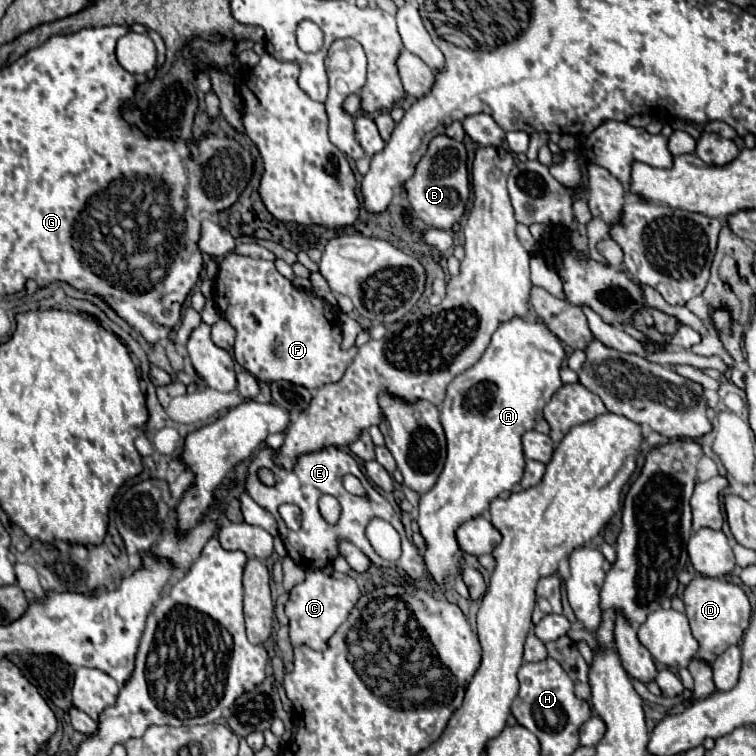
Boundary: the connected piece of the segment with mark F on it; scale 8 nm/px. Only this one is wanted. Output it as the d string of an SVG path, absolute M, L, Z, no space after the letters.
M228 254L214 280L214 302L222 316L234 326L234 358L258 382L292 382L308 390L318 390L342 378L352 362L342 352L342 328L334 314L326 314L320 298L312 298L292 286L276 272L272 262Z

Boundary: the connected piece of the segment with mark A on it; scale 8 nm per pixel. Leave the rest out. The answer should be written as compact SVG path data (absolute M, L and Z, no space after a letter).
M514 316L506 322L500 322L498 330L492 334L492 342L482 354L482 358L456 376L452 384L448 386L446 400L440 410L440 420L446 432L446 442L448 442L448 456L444 470L428 492L420 496L420 516L418 516L418 526L422 536L426 538L426 552L424 552L424 562L428 566L428 572L434 576L438 584L448 584L458 576L458 562L460 558L456 556L460 552L454 530L474 518L480 516L484 510L488 510L490 500L494 500L500 492L512 490L514 484L520 482L522 472L524 472L524 454L522 454L522 434L532 430L534 424L542 418L542 408L548 404L552 392L560 388L560 366L566 358L564 344L558 340L556 334L550 332L542 320L532 318L532 316Z

